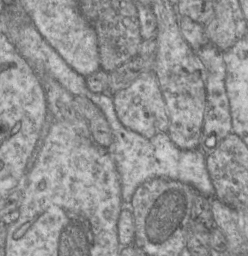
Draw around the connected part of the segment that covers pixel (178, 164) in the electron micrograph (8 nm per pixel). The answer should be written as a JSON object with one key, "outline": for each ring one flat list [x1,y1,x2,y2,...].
{"outline":[[82,92,82,94,101,109,111,128,113,142,106,149,115,161,120,176,121,197,125,206,131,208,130,202,138,186,154,178,180,181,191,185,207,198,214,198,215,189,206,167,206,155,199,148,182,150,172,142,166,132,148,139,122,125,114,108,113,96,108,93,95,95]]}

